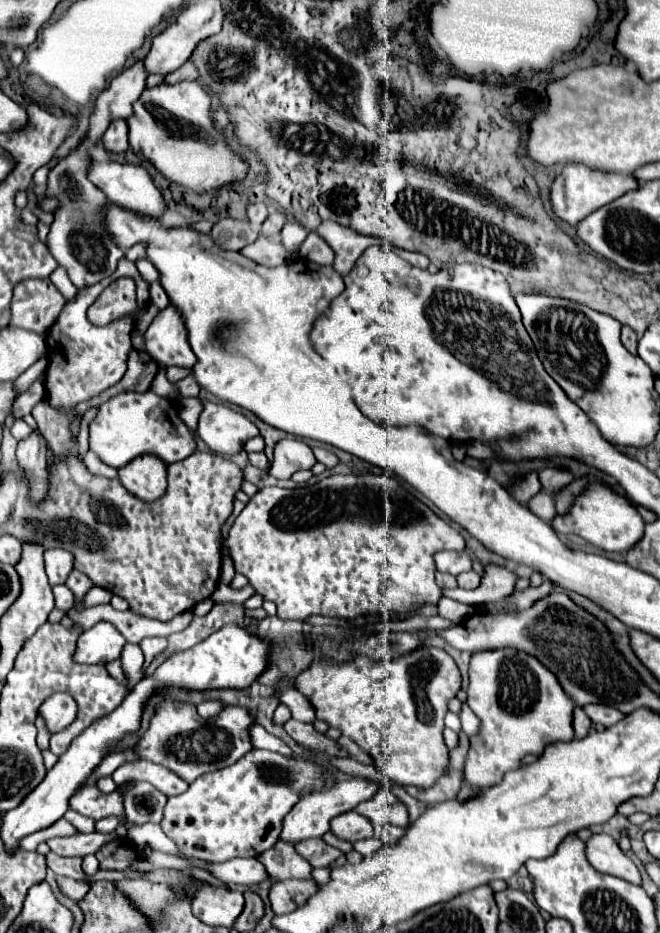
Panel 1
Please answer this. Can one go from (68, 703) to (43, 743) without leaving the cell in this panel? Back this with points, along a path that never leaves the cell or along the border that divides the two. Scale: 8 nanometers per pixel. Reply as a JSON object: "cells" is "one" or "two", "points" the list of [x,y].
{"cells":"two","points":[[38,714],[43,717],[43,720],[45,720],[45,726],[47,726],[47,730],[49,730],[49,734],[51,735]]}

